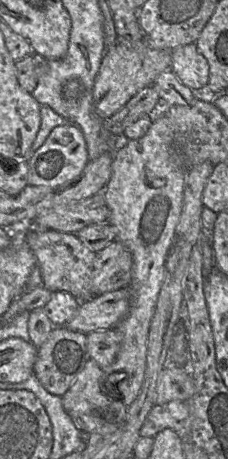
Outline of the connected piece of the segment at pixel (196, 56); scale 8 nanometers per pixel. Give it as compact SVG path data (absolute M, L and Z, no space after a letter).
M195 43L177 47L171 51L171 70L182 84L199 96L209 96L209 63Z

